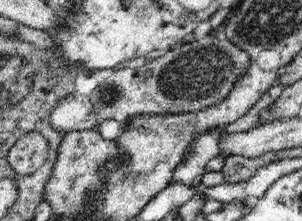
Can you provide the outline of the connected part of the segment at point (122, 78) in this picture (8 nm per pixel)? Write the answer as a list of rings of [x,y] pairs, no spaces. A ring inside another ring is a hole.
[[[206,36],[202,40],[172,46],[161,57],[152,62],[142,62],[142,66],[126,66],[114,70],[114,73],[103,80],[89,96],[94,112],[100,121],[116,120],[124,123],[128,118],[140,114],[180,114],[180,112],[198,112],[208,106],[222,102],[238,82],[238,78],[250,67],[250,55],[228,39],[219,36]]]

